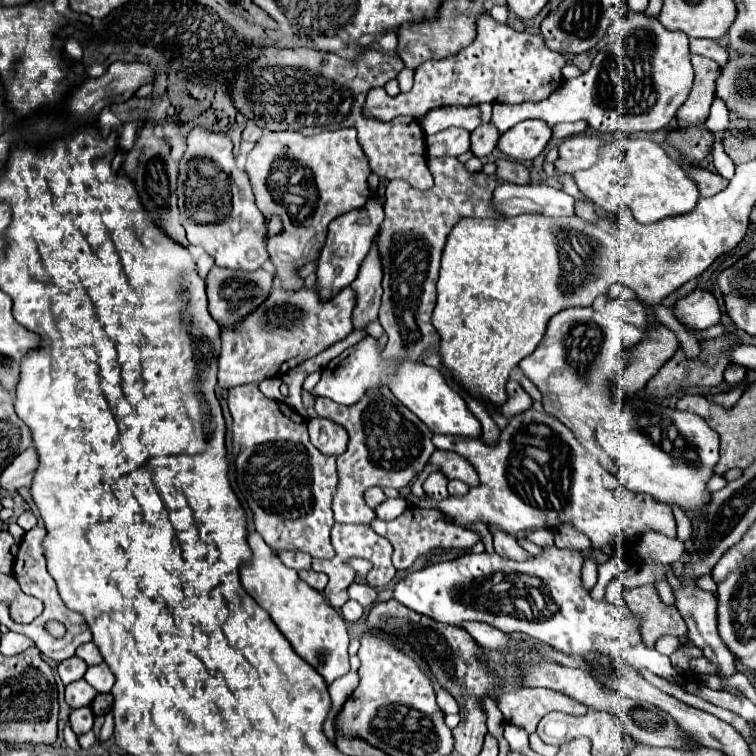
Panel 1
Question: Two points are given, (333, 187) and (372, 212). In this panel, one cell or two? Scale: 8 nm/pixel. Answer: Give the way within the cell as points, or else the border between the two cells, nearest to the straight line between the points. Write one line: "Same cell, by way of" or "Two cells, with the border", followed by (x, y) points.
Two cells, with the border (317, 263), (320, 259), (322, 248), (324, 248), (326, 243), (330, 222), (344, 214), (364, 208), (377, 195)

